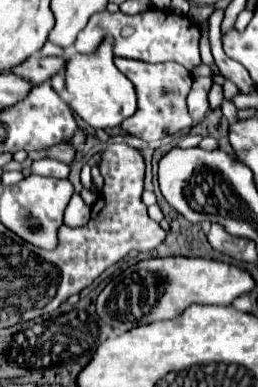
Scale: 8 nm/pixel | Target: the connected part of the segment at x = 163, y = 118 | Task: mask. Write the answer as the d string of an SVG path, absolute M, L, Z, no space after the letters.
M114 57L114 63L134 83L138 93L138 111L134 113L134 117L122 123L122 129L128 135L134 135L152 143L152 141L160 141L166 135L192 127L192 117L188 115L188 107L186 107L186 95L192 85L192 75L182 65L178 63L152 65L152 63L120 59L120 57Z

